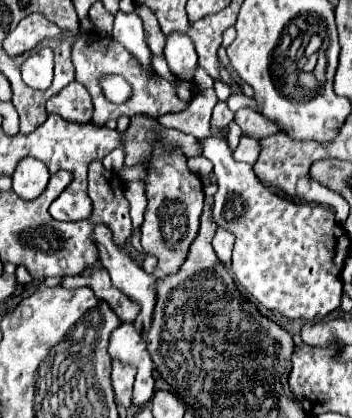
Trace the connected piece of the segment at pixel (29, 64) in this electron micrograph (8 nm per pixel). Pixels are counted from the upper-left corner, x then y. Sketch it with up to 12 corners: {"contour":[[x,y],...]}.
{"contour":[[45,47],[27,57],[21,77],[33,89],[53,81],[53,51]]}

